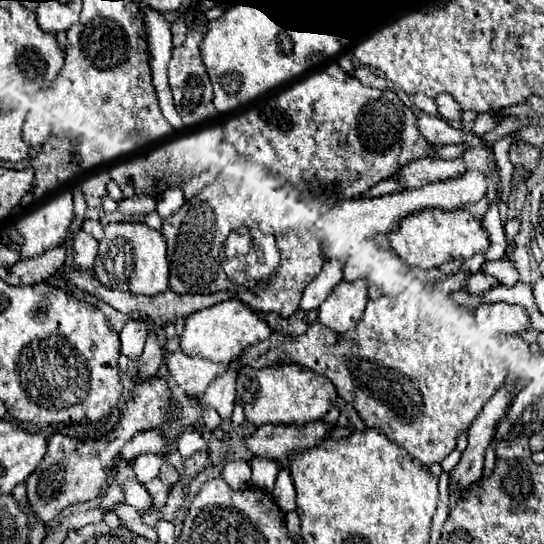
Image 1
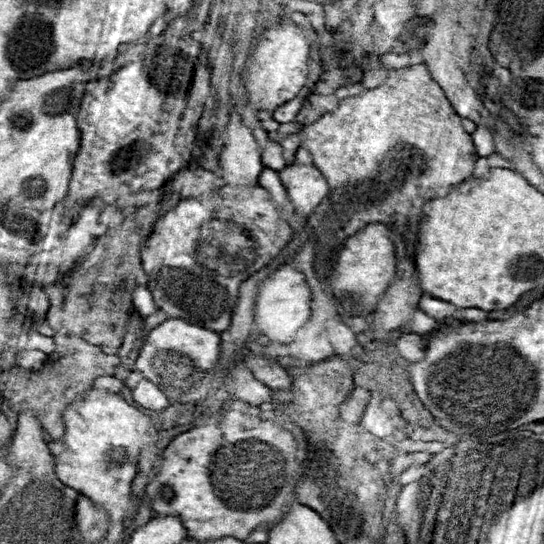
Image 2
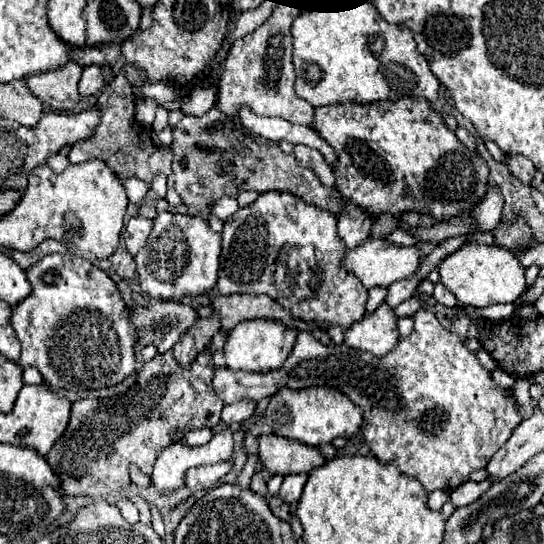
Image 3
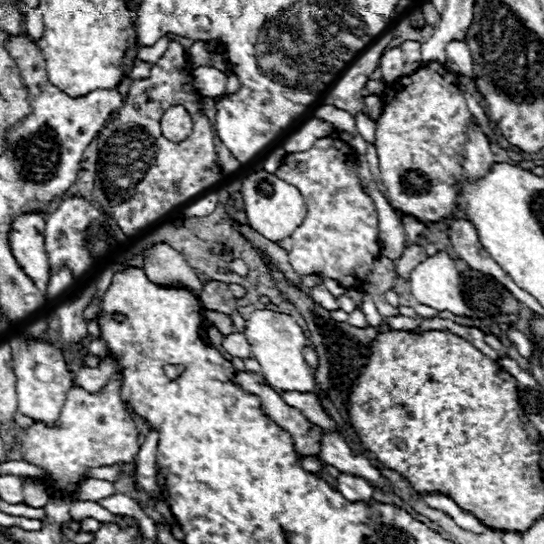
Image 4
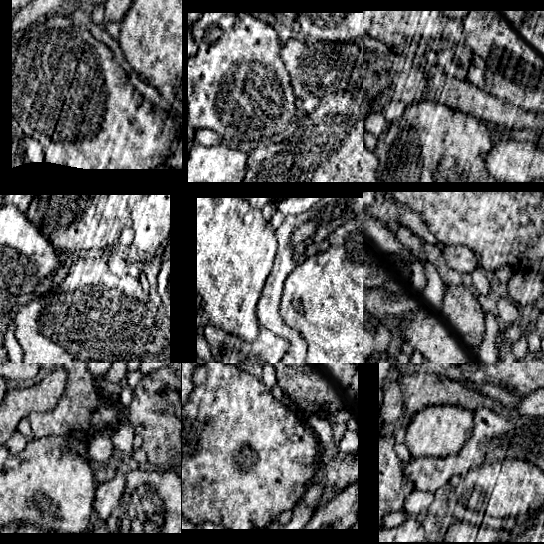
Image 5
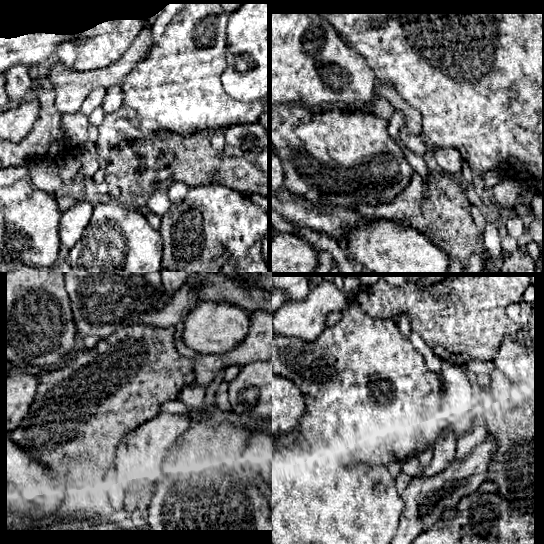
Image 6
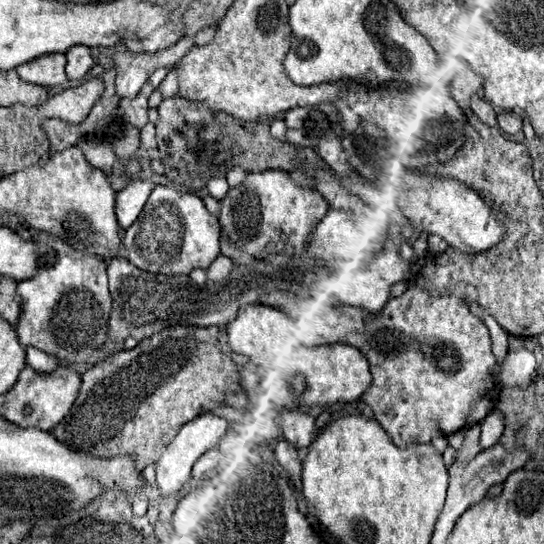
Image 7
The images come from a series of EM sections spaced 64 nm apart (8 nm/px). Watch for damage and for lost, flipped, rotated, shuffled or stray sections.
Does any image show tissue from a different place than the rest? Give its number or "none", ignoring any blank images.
4

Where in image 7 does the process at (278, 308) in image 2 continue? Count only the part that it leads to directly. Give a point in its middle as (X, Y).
(262, 334)

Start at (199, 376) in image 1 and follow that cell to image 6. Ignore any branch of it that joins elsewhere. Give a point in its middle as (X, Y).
(370, 400)

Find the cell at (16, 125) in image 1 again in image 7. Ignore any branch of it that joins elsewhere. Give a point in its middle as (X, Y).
(48, 71)

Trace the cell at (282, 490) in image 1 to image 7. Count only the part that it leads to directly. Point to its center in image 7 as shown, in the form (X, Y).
(298, 428)

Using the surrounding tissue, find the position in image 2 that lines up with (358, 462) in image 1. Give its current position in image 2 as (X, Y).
(445, 230)

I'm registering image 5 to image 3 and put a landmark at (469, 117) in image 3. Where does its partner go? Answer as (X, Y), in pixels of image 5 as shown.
(403, 211)

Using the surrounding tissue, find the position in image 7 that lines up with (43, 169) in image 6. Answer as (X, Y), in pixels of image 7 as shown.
(101, 149)

